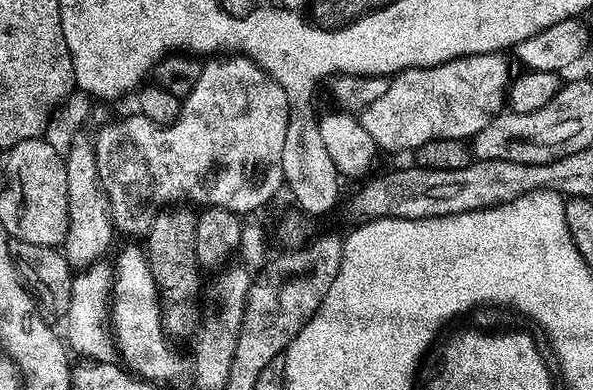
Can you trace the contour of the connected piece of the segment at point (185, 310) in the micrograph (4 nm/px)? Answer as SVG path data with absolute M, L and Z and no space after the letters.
M163 209L152 218L151 227L145 236L145 254L149 269L152 271L153 281L156 283L158 296L162 306L162 325L168 336L196 334L195 326L199 323L199 307L195 298L199 295L199 275L201 268L197 261L197 221L198 214L194 210Z

